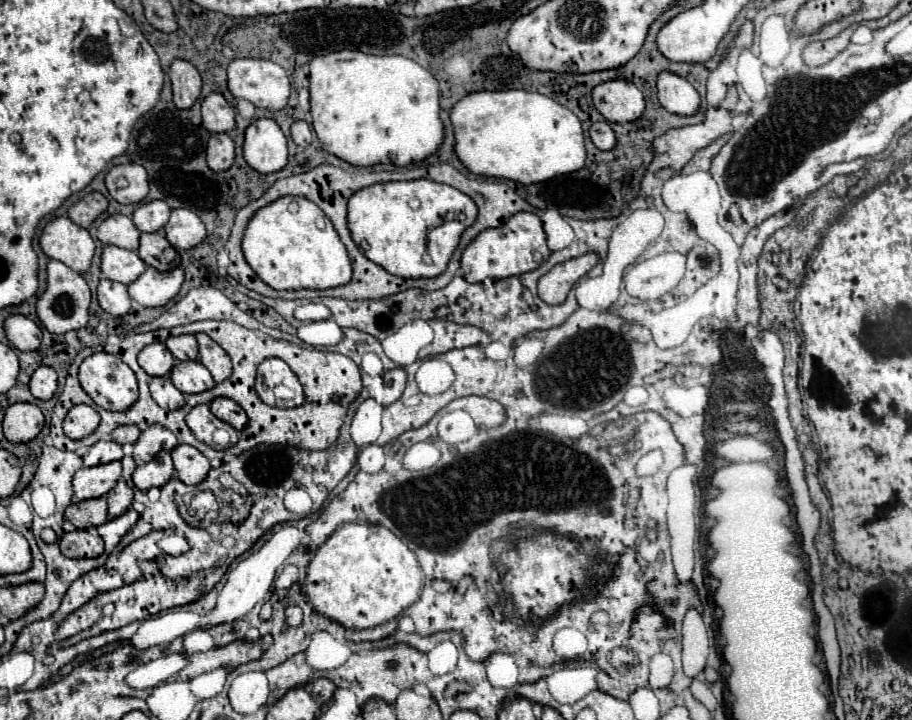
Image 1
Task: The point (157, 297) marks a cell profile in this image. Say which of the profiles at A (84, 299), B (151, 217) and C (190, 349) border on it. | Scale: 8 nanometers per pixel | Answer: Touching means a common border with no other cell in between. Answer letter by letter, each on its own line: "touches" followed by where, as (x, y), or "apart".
A: apart
B: apart
C: apart

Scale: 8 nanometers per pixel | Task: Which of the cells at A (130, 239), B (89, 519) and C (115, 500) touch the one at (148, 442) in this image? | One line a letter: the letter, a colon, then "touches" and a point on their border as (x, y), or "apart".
A: apart
B: apart
C: apart

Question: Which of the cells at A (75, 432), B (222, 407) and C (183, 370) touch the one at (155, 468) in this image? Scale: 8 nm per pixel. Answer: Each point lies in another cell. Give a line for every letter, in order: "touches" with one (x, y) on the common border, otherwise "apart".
A: apart
B: apart
C: apart

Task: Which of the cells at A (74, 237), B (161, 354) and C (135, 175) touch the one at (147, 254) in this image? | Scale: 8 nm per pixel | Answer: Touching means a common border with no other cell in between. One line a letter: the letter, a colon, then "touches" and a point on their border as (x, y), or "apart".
A: apart
B: apart
C: apart

